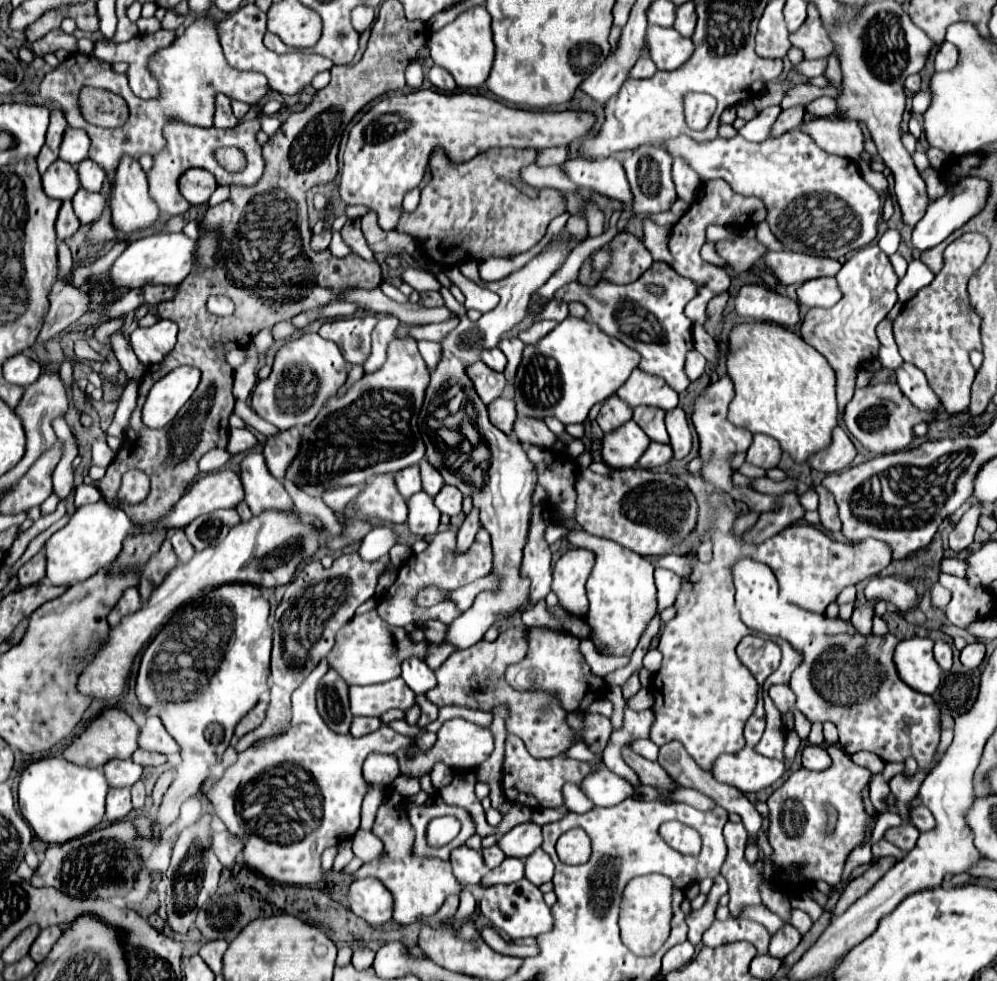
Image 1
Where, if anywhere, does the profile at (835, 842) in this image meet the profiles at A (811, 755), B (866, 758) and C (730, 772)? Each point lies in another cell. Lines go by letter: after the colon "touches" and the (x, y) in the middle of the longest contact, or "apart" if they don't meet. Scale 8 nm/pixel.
A: touches (824, 769)
B: touches (860, 765)
C: touches (782, 779)

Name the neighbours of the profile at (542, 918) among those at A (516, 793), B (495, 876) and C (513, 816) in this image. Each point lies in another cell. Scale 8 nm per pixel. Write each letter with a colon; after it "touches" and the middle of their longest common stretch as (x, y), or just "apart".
A: apart
B: touches (506, 883)
C: apart

